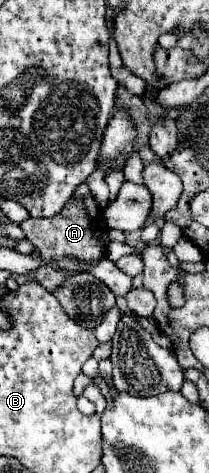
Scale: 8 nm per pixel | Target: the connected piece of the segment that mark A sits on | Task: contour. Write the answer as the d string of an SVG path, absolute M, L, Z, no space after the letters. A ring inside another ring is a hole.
M83 183L79 185L79 189L75 189L71 201L67 201L61 213L57 213L51 219L29 217L27 221L19 223L19 227L25 231L25 239L31 241L31 245L39 251L39 257L43 257L43 261L59 261L59 257L71 257L73 261L91 263L107 257L107 245L101 241L101 235L105 231L101 229L101 223L97 225L95 217L103 217L101 209L97 207L97 201L89 191L89 185Z

